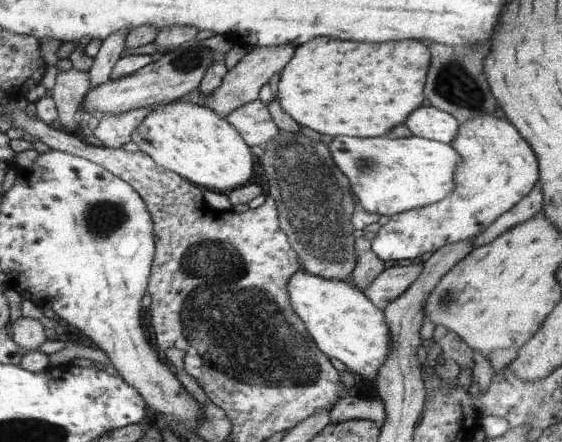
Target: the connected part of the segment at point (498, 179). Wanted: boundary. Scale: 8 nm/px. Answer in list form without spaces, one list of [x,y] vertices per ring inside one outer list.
[[[492,112],[480,114],[472,120],[466,120],[458,126],[458,134],[454,142],[450,142],[454,150],[462,156],[462,162],[456,168],[456,188],[446,196],[442,202],[436,202],[432,206],[414,208],[402,214],[394,214],[380,230],[374,232],[374,238],[370,240],[370,250],[382,258],[384,262],[400,262],[400,260],[412,260],[416,256],[422,256],[424,252],[436,252],[446,244],[462,242],[466,238],[472,238],[486,230],[500,214],[508,212],[516,202],[520,202],[536,184],[538,184],[538,158],[530,144],[520,136],[520,132],[506,120],[494,118]]]

